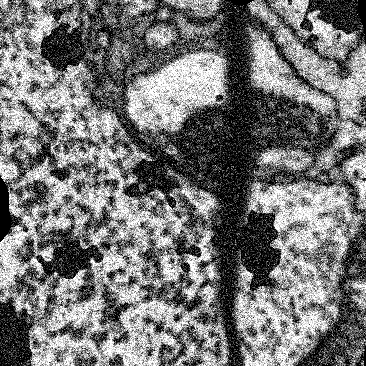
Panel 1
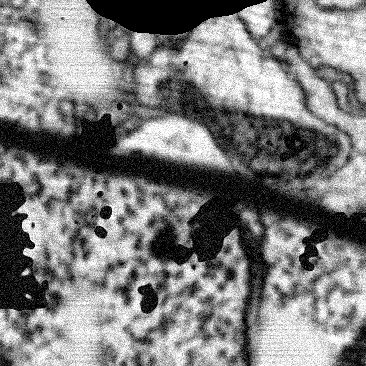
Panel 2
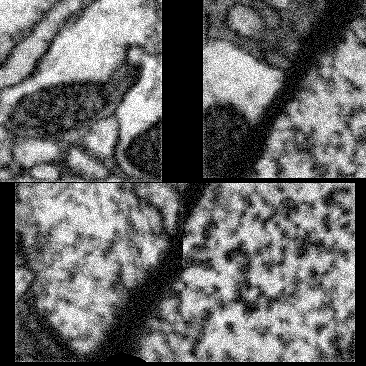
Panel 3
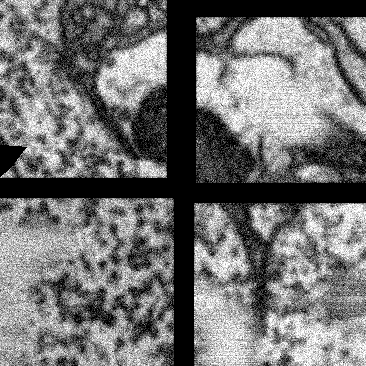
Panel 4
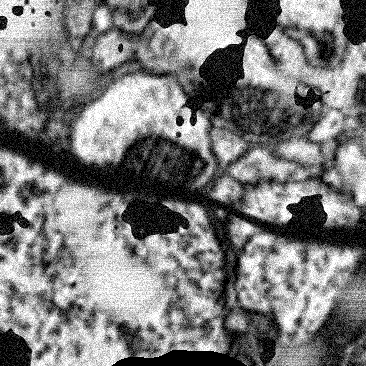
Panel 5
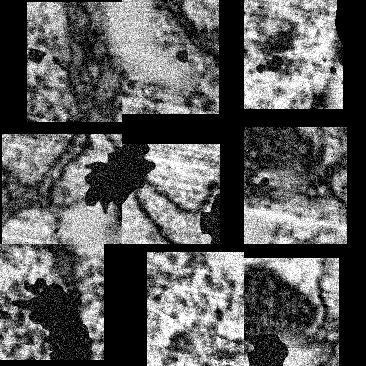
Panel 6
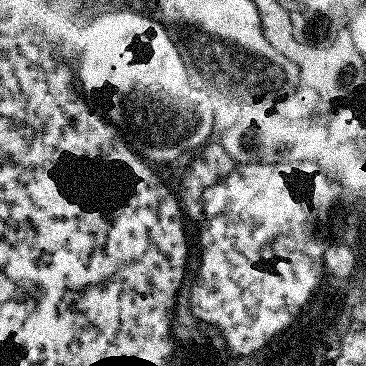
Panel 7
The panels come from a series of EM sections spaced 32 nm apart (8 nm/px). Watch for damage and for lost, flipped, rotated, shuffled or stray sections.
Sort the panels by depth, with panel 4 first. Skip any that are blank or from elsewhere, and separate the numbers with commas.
4, 6, 1, 3, 5, 7, 2

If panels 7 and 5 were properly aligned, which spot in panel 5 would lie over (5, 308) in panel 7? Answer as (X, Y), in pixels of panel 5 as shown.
(60, 336)

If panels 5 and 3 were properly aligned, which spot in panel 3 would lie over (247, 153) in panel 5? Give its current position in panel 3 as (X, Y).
(85, 150)

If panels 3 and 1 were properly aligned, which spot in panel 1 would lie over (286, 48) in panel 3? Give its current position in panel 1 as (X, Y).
(132, 53)

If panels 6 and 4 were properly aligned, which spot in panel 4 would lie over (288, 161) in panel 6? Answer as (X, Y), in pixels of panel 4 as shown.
(339, 160)

